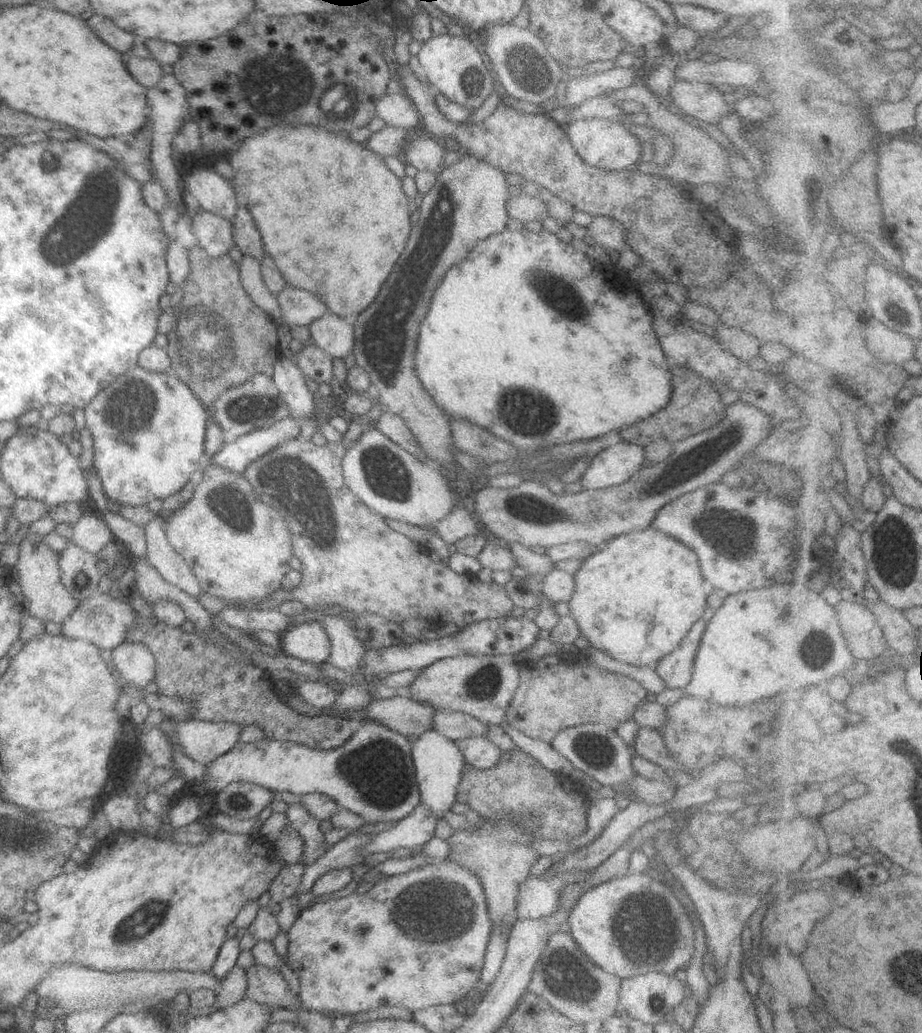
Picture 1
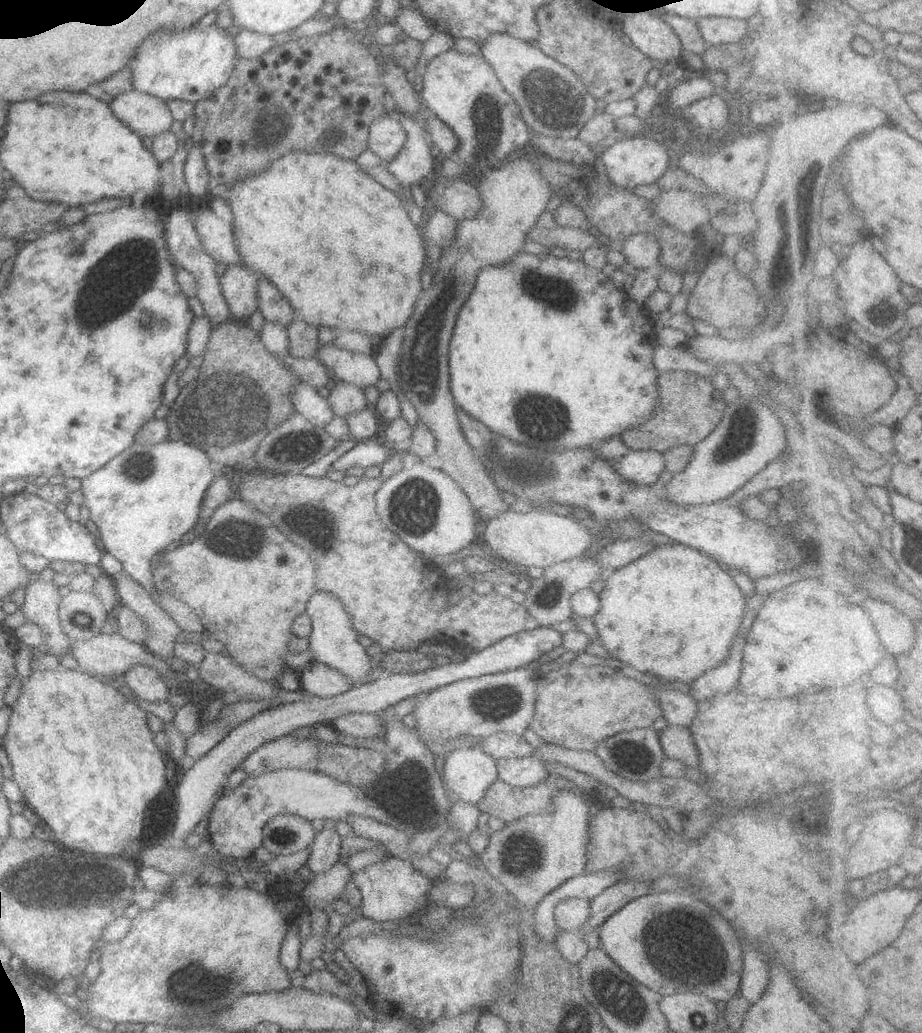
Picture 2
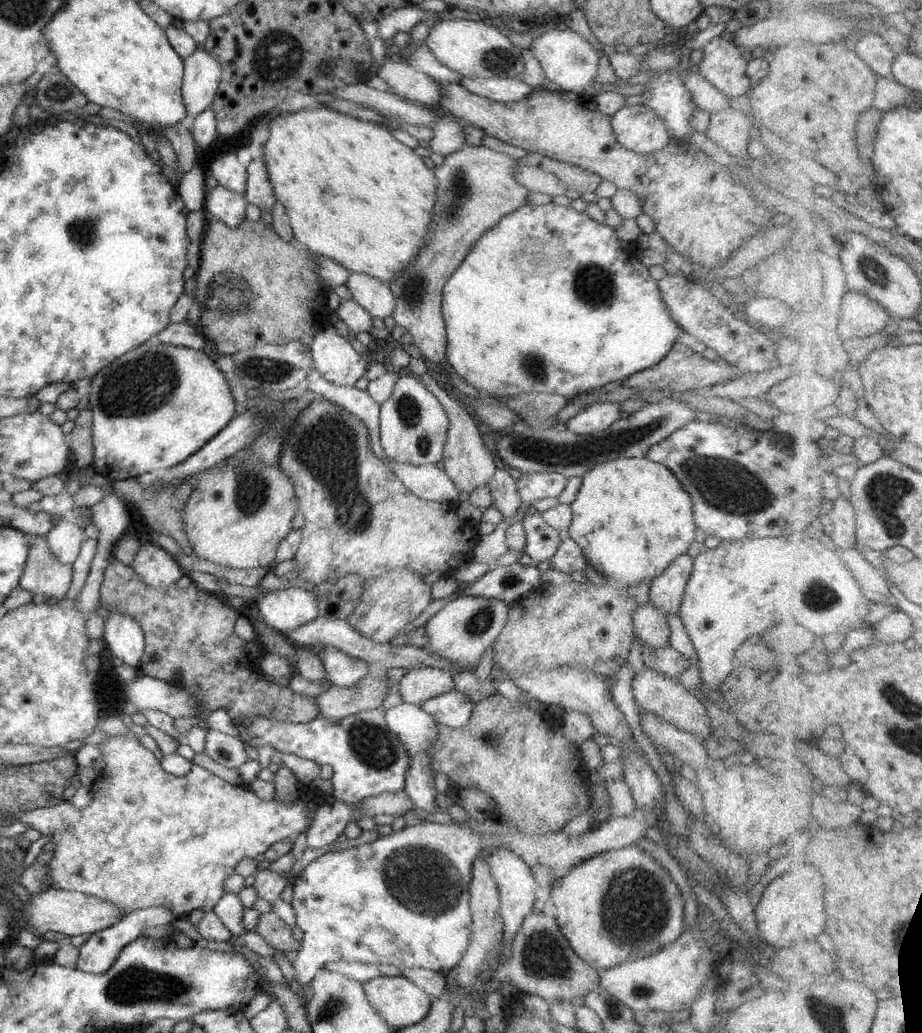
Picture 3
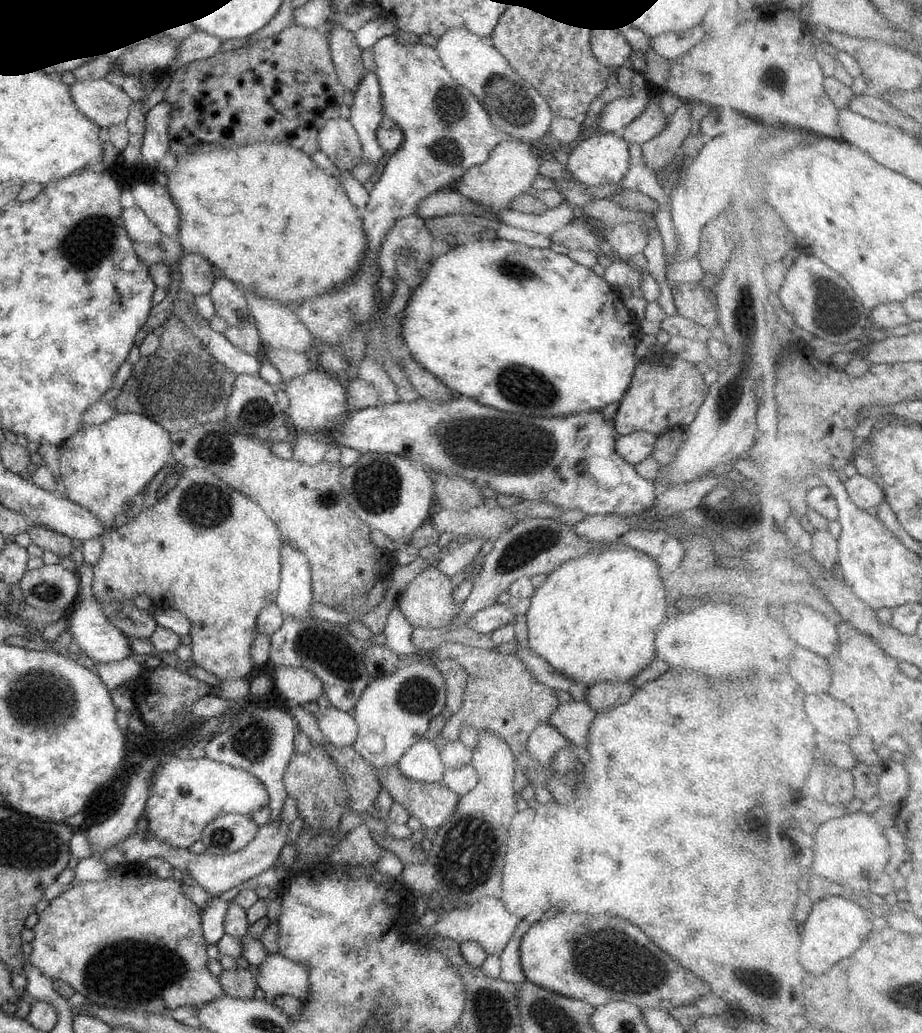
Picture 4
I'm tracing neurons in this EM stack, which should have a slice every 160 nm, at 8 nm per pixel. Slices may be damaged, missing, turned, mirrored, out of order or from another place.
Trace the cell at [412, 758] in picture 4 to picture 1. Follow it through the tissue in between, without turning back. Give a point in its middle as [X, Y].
[438, 762]

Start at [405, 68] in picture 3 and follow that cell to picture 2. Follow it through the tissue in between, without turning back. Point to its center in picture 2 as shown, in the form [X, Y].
[386, 136]

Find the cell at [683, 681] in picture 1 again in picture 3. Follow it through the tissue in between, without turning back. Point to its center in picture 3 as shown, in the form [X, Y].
[666, 591]

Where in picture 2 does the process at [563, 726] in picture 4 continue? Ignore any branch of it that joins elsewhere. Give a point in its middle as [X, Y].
[677, 742]

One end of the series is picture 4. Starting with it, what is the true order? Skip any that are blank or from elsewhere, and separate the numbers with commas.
4, 2, 1, 3

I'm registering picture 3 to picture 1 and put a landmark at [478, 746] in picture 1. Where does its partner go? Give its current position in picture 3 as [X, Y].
[463, 704]

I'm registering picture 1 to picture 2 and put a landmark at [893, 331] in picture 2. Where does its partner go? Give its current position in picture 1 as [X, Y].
[912, 326]

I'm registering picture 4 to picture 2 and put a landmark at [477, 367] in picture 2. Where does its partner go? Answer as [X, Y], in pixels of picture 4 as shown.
[450, 345]

